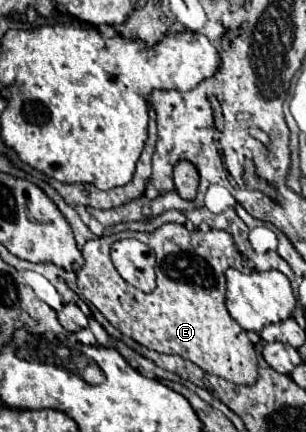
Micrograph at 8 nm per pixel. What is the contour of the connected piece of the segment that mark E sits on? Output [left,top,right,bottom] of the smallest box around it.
[77,224,255,384]

